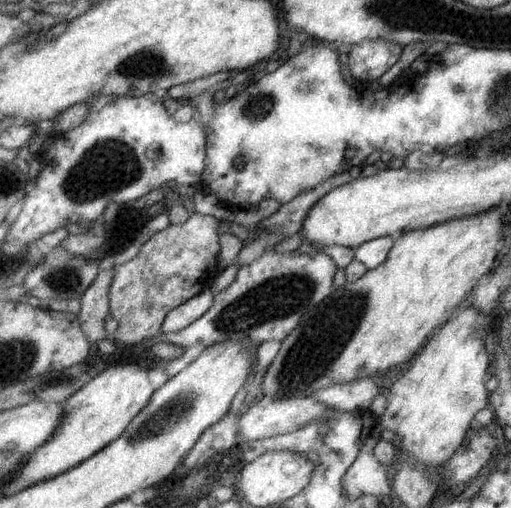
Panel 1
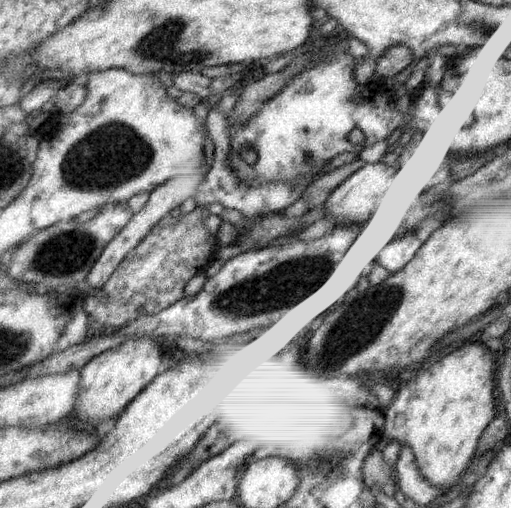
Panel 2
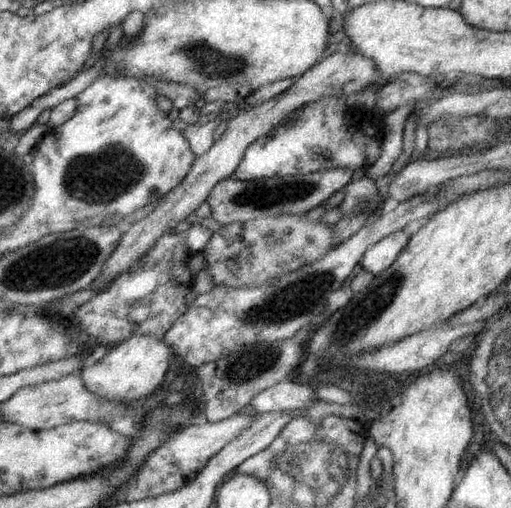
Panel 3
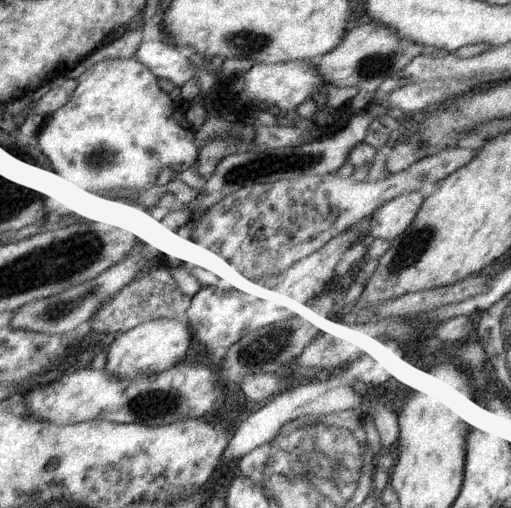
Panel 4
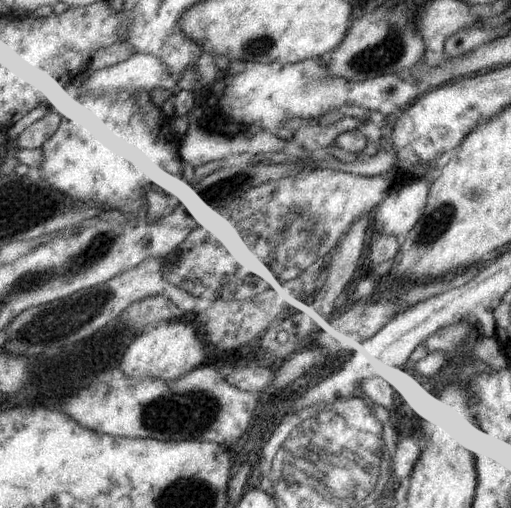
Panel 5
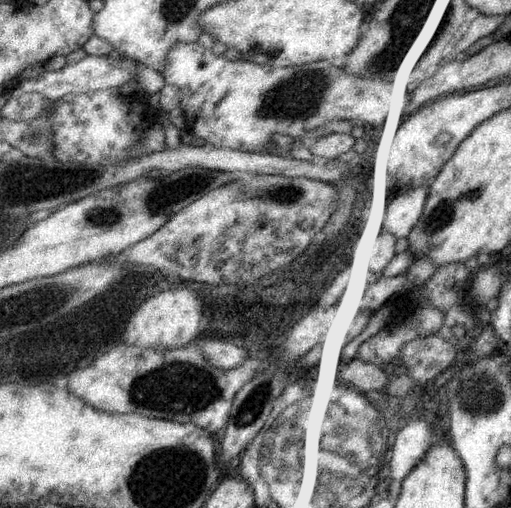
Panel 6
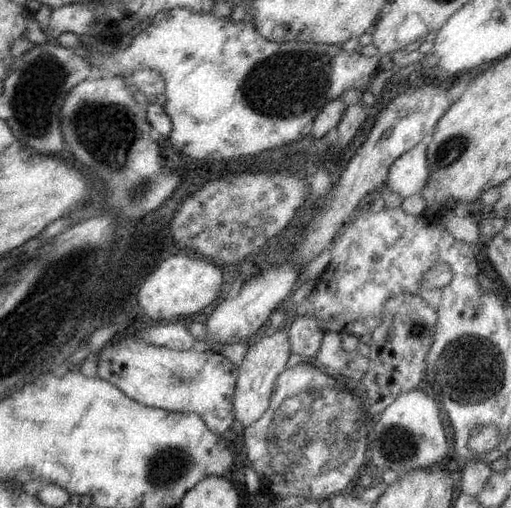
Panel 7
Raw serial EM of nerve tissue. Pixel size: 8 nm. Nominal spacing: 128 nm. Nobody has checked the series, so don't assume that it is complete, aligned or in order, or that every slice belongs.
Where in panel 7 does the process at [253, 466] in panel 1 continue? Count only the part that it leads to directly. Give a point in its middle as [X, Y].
[210, 505]

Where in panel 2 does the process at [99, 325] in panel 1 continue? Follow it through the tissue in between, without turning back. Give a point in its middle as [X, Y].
[169, 196]

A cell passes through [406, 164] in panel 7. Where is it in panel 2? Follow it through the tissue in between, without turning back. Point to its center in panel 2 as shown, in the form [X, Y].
[393, 256]

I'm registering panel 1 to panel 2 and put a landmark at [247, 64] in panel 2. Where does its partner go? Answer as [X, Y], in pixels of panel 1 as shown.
[235, 75]

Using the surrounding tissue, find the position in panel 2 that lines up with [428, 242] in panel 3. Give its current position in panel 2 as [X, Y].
[447, 234]

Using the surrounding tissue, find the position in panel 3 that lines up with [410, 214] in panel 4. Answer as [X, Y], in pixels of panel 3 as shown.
[398, 242]

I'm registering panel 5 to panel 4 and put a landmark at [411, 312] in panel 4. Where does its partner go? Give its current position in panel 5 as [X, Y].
[416, 315]

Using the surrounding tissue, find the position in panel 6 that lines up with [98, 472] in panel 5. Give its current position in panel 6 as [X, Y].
[77, 449]

